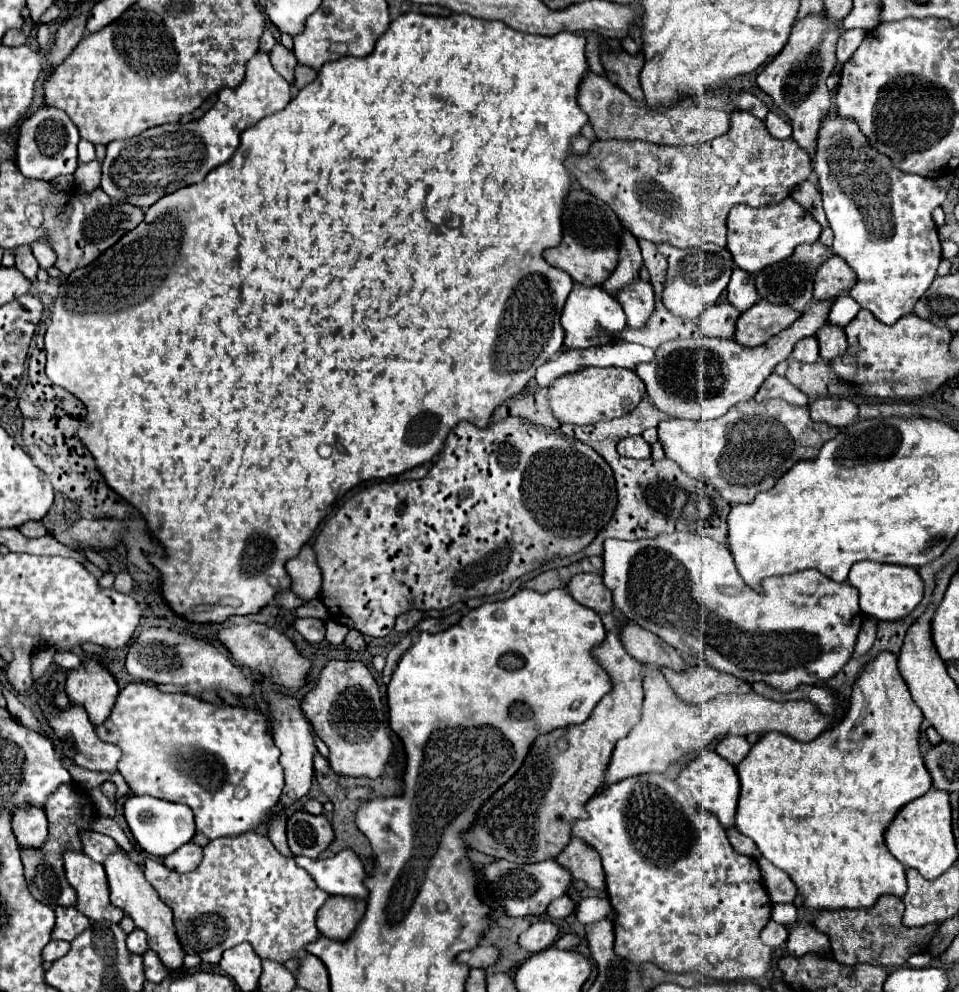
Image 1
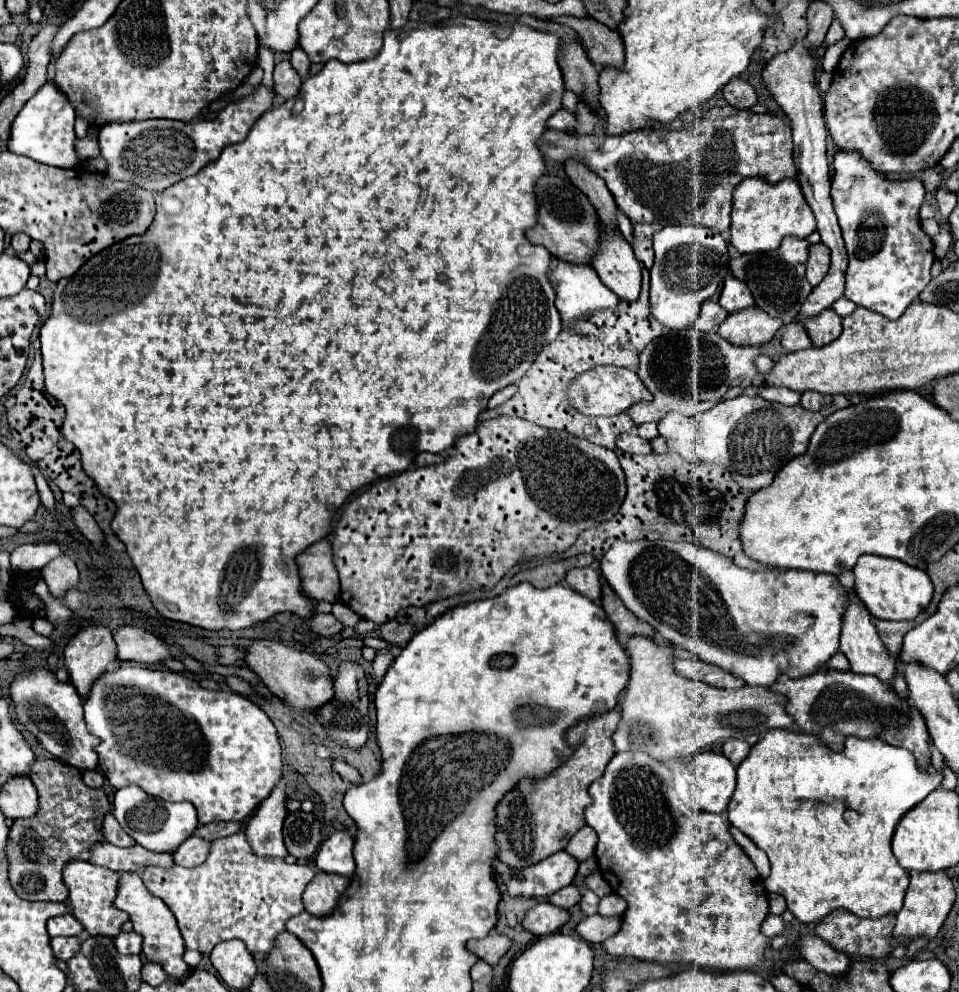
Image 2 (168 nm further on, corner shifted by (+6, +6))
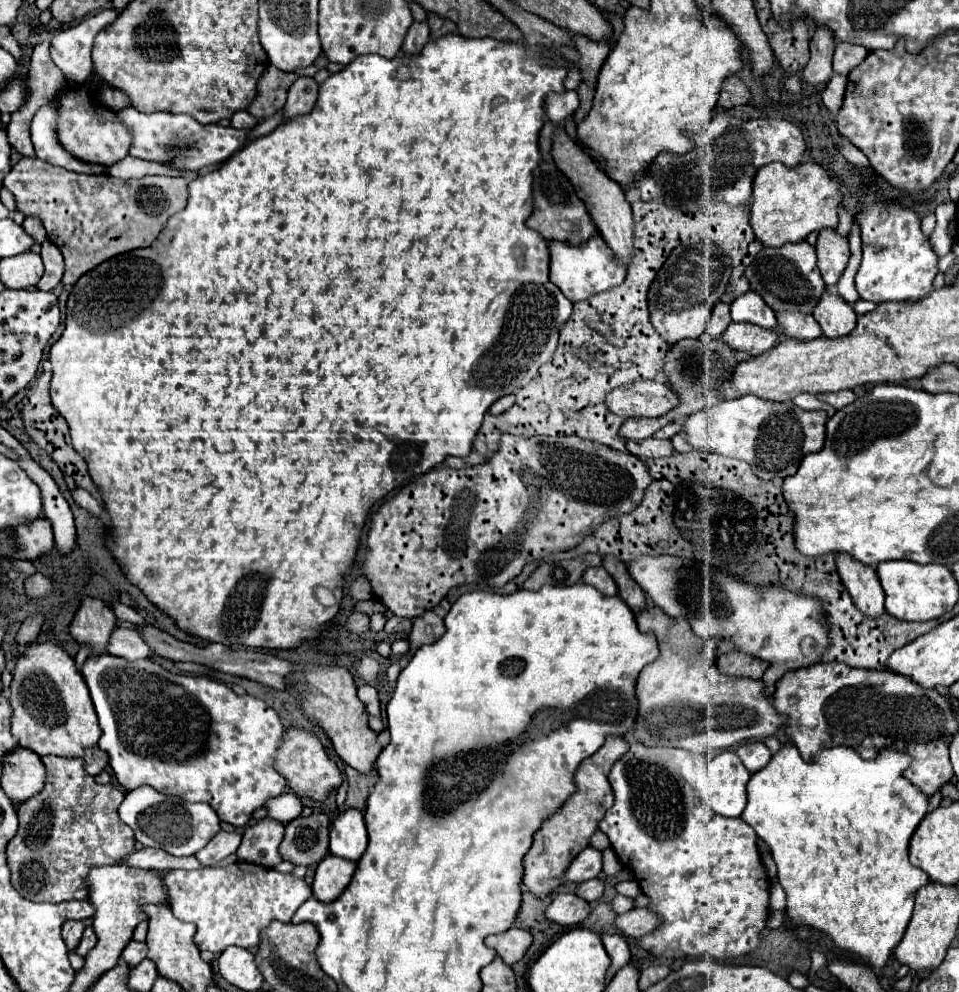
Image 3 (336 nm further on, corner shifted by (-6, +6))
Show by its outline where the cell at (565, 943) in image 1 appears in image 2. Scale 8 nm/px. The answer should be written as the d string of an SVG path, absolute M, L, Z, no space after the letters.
M601 914L587 916L577 926L579 936L585 938L587 942L605 942L617 930L621 930L621 918L619 916L601 916Z

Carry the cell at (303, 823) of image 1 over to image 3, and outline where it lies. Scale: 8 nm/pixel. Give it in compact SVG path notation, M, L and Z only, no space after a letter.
M311 814L309 818L299 816L295 820L291 820L285 826L285 838L281 842L281 856L283 860L293 862L295 866L303 864L303 866L313 866L319 864L325 854L329 854L329 818L325 814Z

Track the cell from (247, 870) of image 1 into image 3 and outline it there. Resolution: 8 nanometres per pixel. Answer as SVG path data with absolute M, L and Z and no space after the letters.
M249 862L197 870L169 870L163 876L163 886L173 914L197 926L197 948L213 954L221 954L227 946L257 948L261 932L271 922L279 920L289 924L295 910L313 894L305 878Z

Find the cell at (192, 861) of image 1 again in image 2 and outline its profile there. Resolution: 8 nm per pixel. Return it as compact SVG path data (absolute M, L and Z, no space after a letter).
M199 836L187 838L185 844L173 854L175 856L175 864L187 866L187 868L203 864L207 860L207 856L209 856L209 846L211 846L211 842L199 838Z

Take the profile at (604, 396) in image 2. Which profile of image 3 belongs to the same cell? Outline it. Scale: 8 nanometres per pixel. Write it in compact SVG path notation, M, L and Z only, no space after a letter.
M637 380L611 390L605 398L609 412L625 418L663 416L679 404L669 386L655 380Z

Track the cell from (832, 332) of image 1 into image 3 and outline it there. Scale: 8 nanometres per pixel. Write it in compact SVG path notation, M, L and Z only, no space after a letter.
M829 292L821 296L821 302L813 310L813 318L819 322L827 338L841 338L853 332L857 322L853 306L847 304L839 294L829 294Z

